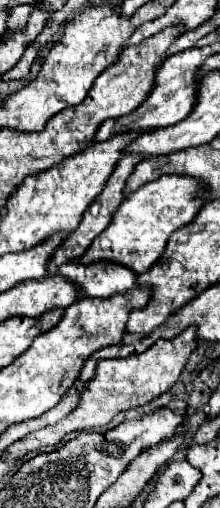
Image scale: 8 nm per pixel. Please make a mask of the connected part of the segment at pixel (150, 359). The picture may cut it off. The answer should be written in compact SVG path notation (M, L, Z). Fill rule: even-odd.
M191 326L189 330L183 330L179 336L171 338L171 340L157 340L143 354L135 354L129 358L115 358L115 360L99 360L95 376L77 388L79 402L73 408L73 412L67 418L63 418L59 424L47 426L47 428L35 432L33 434L33 450L57 446L57 438L61 442L73 430L81 432L81 430L105 426L117 412L147 404L149 400L157 398L159 394L169 390L173 386L173 382L179 378L191 350L195 346L197 346L197 336ZM57 428L59 428L59 434L57 434Z

